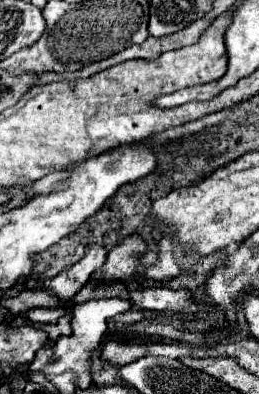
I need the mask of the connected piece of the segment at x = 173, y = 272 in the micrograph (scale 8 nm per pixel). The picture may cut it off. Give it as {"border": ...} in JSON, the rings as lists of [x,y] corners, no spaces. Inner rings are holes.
{"border":[[[170,236],[160,238],[158,246],[160,246],[160,260],[158,260],[158,264],[156,264],[152,270],[148,270],[148,278],[150,278],[150,280],[166,282],[166,280],[178,276],[182,270],[178,268],[178,264],[174,262],[174,256],[172,256],[172,250],[174,250],[172,238],[170,238]]]}

